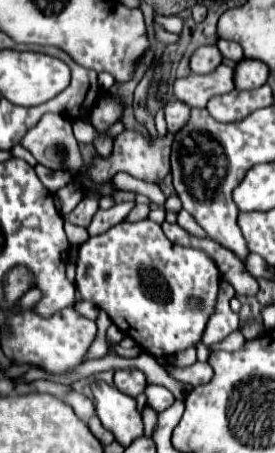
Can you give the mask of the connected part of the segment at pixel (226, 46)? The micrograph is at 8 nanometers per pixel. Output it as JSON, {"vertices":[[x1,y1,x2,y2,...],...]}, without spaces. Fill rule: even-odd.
{"vertices":[[218,39,218,49,220,53,226,57,226,59,232,59,232,61,242,61,244,55,242,55,242,47,236,43,236,41,226,41,226,39]]}

